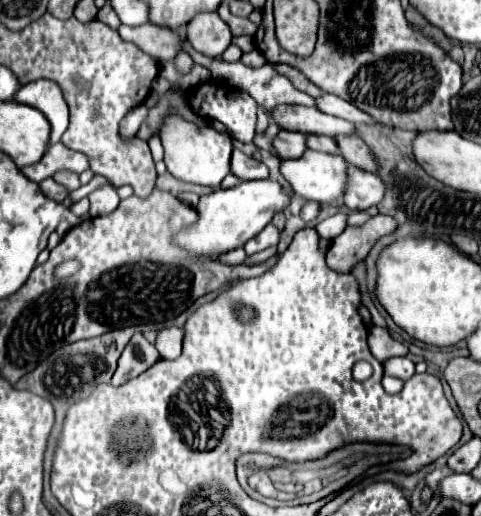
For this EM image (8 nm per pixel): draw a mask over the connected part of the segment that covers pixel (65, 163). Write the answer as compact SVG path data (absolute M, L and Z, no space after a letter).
M56 143L56 145L52 145L52 147L46 149L46 153L42 155L42 159L38 163L22 167L22 173L30 181L40 183L40 181L52 177L58 169L70 169L70 171L82 173L82 171L88 169L88 157L84 153L70 151L62 143Z

